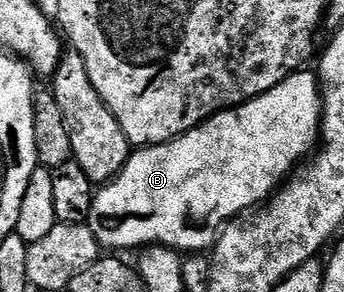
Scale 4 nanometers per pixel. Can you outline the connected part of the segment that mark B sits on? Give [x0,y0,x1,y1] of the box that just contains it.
[87,70,323,254]

